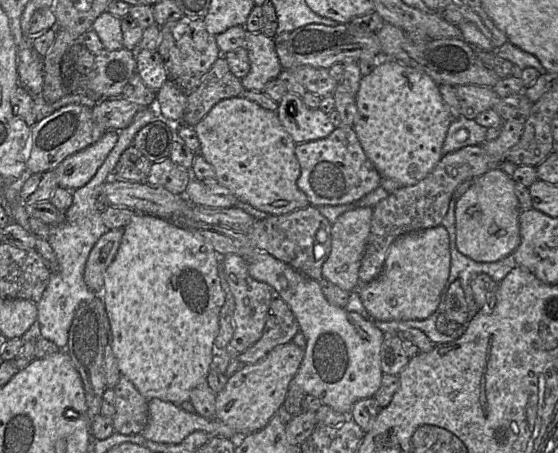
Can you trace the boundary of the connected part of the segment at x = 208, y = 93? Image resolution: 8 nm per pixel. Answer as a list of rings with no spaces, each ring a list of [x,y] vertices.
[[[220,56],[202,77],[200,85],[190,92],[181,124],[195,126],[223,99],[242,96],[246,89],[230,70],[226,59]]]

